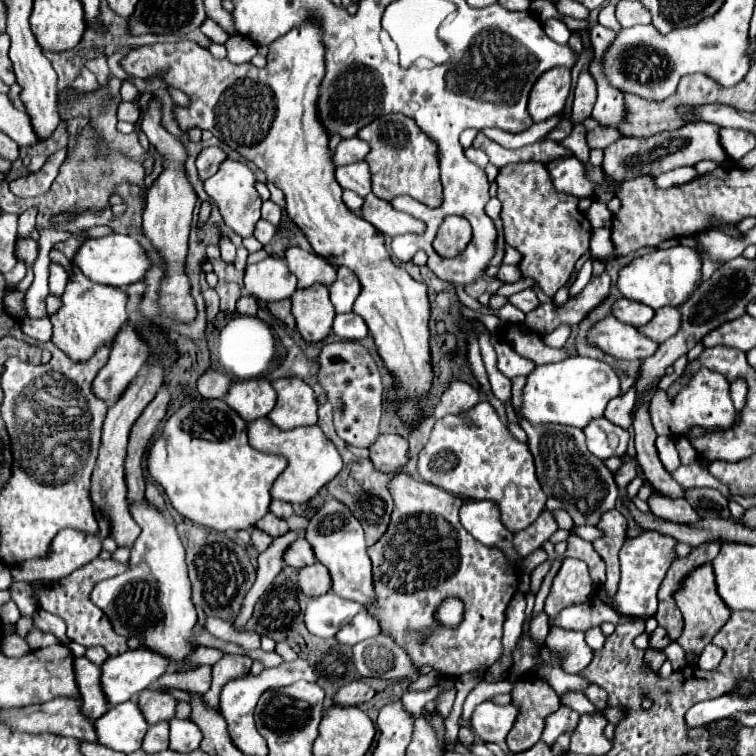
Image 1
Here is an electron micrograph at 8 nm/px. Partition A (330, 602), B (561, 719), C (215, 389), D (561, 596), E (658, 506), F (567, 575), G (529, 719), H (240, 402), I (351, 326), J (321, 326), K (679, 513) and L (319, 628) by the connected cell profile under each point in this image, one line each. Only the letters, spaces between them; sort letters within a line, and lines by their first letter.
A L
B
C
D F
E K
G
H
I
J

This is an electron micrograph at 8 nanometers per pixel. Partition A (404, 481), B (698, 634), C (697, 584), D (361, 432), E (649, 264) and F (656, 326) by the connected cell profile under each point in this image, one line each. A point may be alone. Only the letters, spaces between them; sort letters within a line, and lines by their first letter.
A
B C
D
E
F

